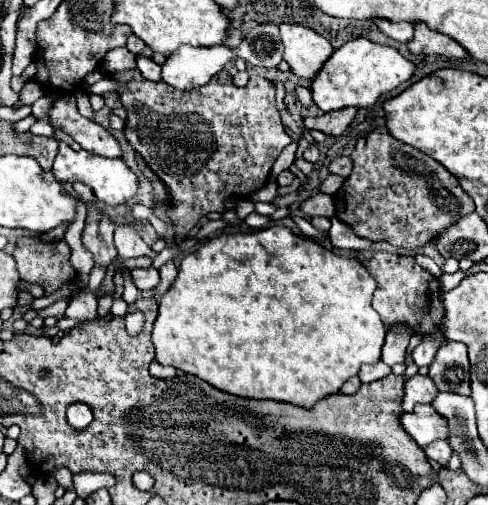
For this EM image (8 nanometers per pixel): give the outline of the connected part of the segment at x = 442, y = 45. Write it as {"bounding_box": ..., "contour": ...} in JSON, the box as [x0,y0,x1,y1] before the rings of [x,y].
{"bounding_box":[407,23,467,59],"contour":[[[413,23],[413,27],[415,27],[415,35],[411,41],[407,41],[407,47],[413,55],[437,53],[437,55],[455,57],[455,59],[467,57],[467,51],[463,51],[463,47],[457,41],[437,31],[431,31],[427,23]]]}

